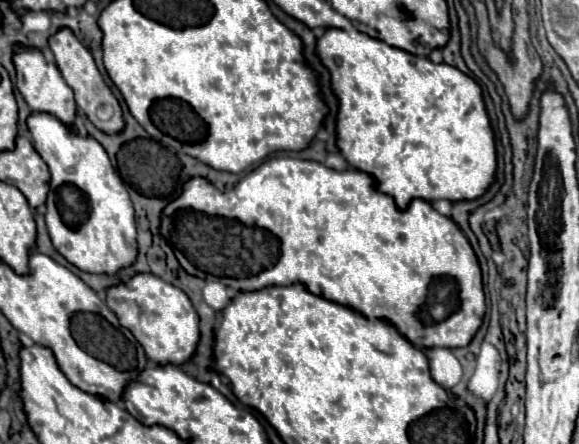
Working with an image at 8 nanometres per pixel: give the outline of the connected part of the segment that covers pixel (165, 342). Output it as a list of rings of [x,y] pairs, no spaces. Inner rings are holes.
[[[137,273],[129,281],[107,287],[105,303],[117,315],[121,325],[133,333],[147,357],[155,363],[181,365],[195,353],[199,337],[199,317],[189,297],[175,285],[165,283],[151,273]]]

